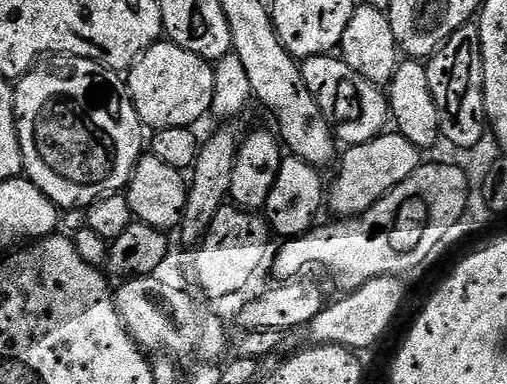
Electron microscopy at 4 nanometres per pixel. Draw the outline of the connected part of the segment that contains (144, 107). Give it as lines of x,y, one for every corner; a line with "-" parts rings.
171,40
155,42
126,74
128,95
141,122
149,131
162,128
192,128
203,114
212,109
214,100
214,66
194,52
186,52

